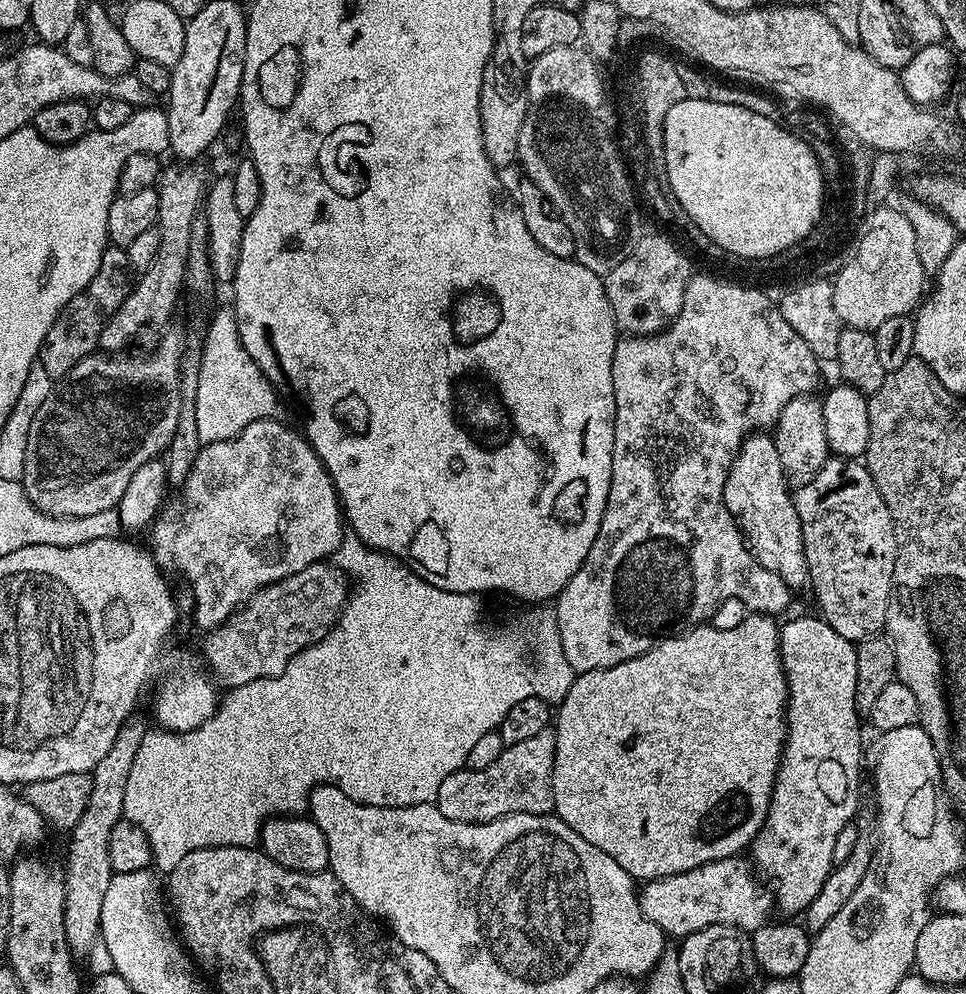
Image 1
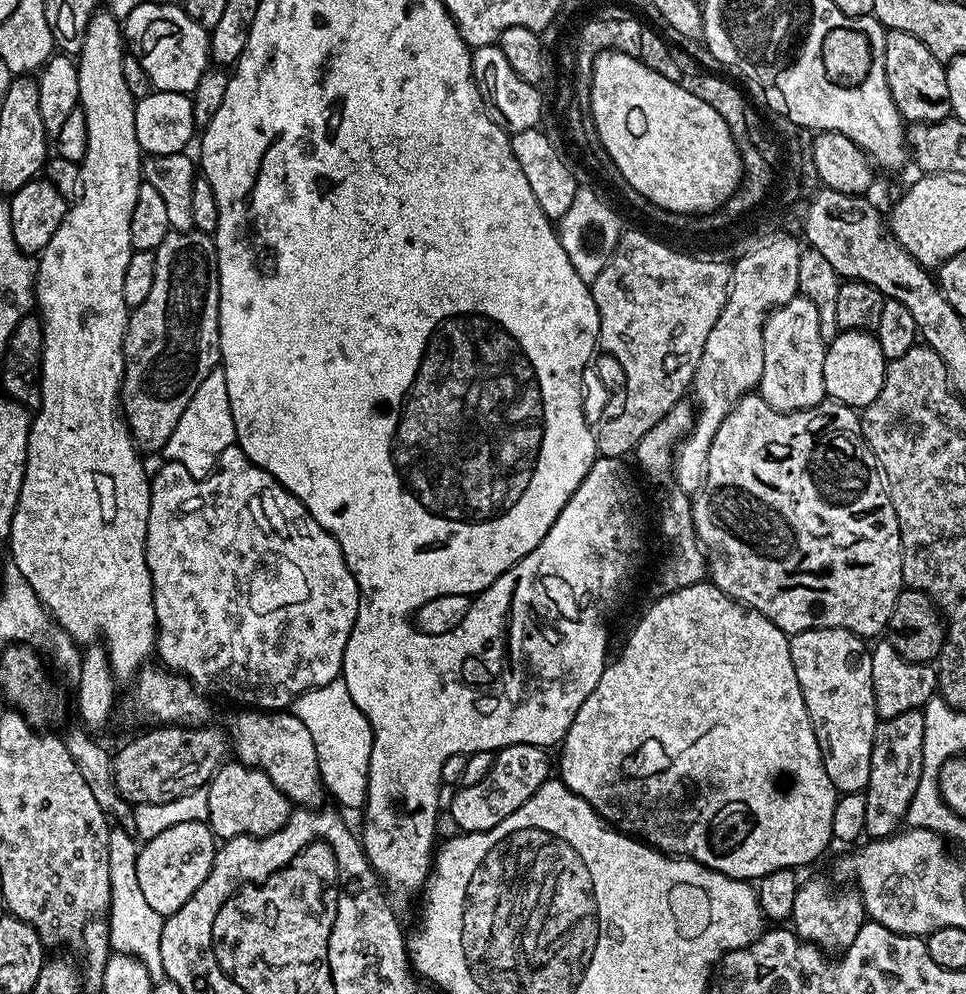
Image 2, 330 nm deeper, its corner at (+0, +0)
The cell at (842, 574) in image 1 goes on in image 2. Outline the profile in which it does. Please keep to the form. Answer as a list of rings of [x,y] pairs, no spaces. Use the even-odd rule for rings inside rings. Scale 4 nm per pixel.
[[[749,394],[722,418],[714,442],[706,454],[704,481],[691,497],[694,530],[708,562],[707,579],[718,590],[748,607],[758,610],[778,630],[795,634],[811,628],[845,628],[861,638],[876,636],[887,629],[890,614],[894,614],[894,602],[906,585],[902,574],[902,546],[900,545],[900,523],[894,514],[894,506],[884,486],[884,478],[876,466],[876,459],[870,446],[864,440],[860,425],[861,413],[857,409],[839,404],[836,400],[824,399],[818,406],[797,412],[779,412],[771,408],[758,394]]]

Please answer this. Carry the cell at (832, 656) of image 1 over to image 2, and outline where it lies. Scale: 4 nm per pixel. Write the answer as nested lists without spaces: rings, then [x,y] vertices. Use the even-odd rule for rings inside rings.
[[[845,628],[797,632],[788,645],[830,782],[840,794],[863,792],[870,782],[870,754],[878,723],[869,645]]]

